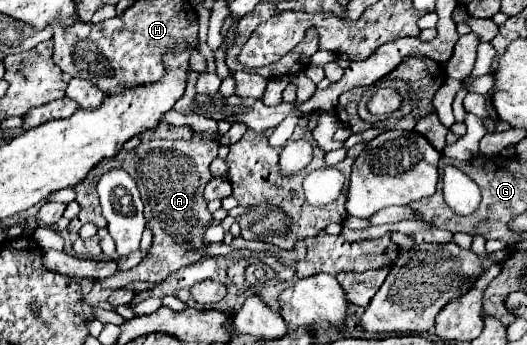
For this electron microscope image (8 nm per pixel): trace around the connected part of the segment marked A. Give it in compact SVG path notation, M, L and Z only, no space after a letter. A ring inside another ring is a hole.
M192 134L190 140L152 140L150 150L144 150L144 156L138 154L138 150L120 150L114 158L106 158L106 162L98 162L94 170L86 176L86 182L78 182L78 186L72 186L76 192L76 200L80 202L82 210L80 214L70 222L68 234L78 234L80 228L88 222L96 224L98 228L106 228L107 221L102 215L102 210L94 184L96 180L110 168L124 168L138 184L142 202L146 206L146 226L154 234L154 242L146 254L146 258L134 266L128 272L116 272L110 278L96 280L104 288L122 288L130 282L162 282L170 274L178 272L184 266L190 266L198 262L202 256L220 256L228 254L232 250L248 249L256 252L262 250L262 242L256 240L244 240L242 236L236 238L236 244L208 244L208 252L198 252L198 248L204 244L204 240L198 240L196 250L192 252L192 238L204 236L204 224L212 218L212 214L206 208L206 200L202 198L202 190L206 182L212 178L210 174L210 162L218 154L218 142L204 140L200 134Z

